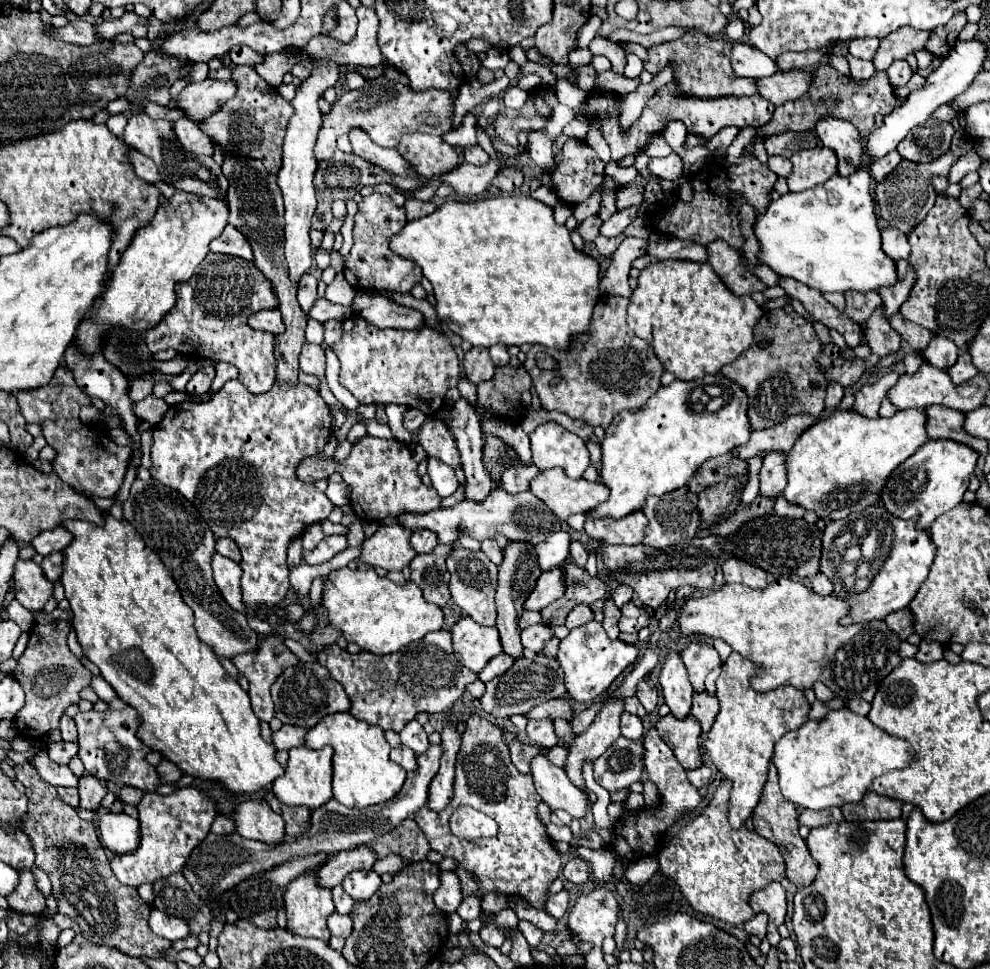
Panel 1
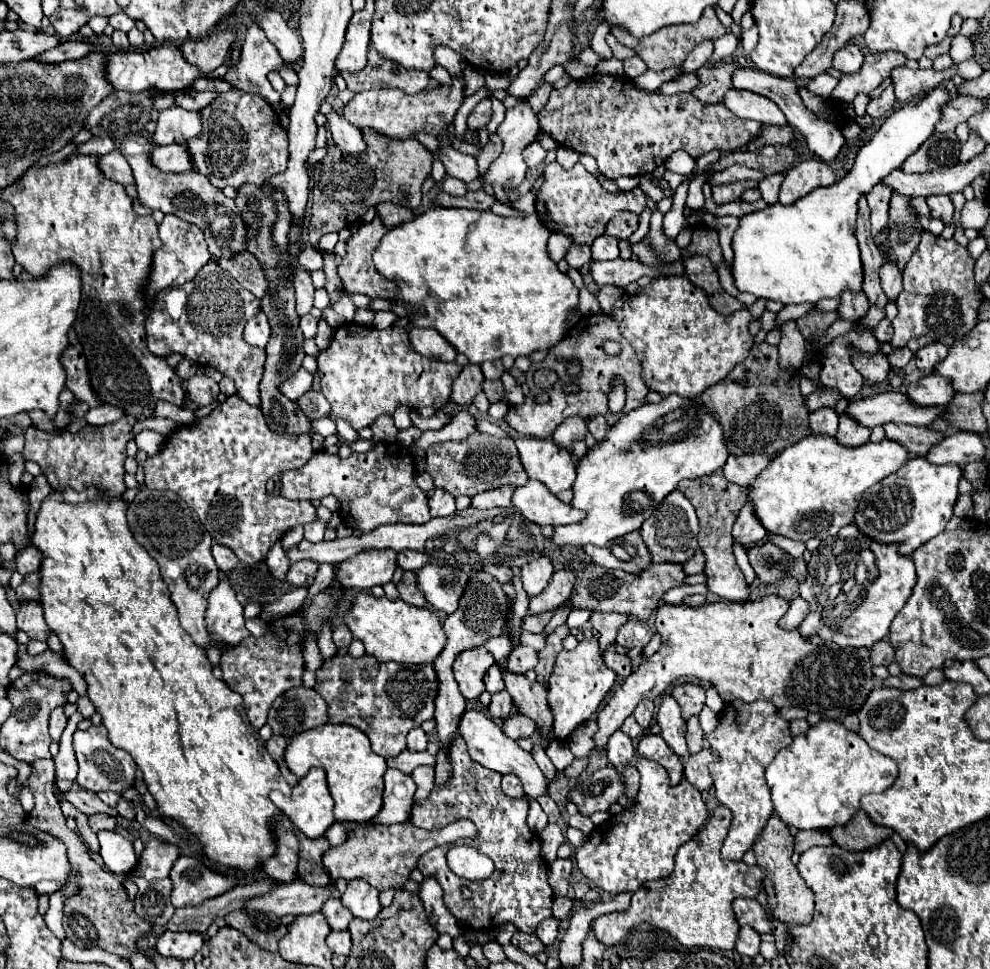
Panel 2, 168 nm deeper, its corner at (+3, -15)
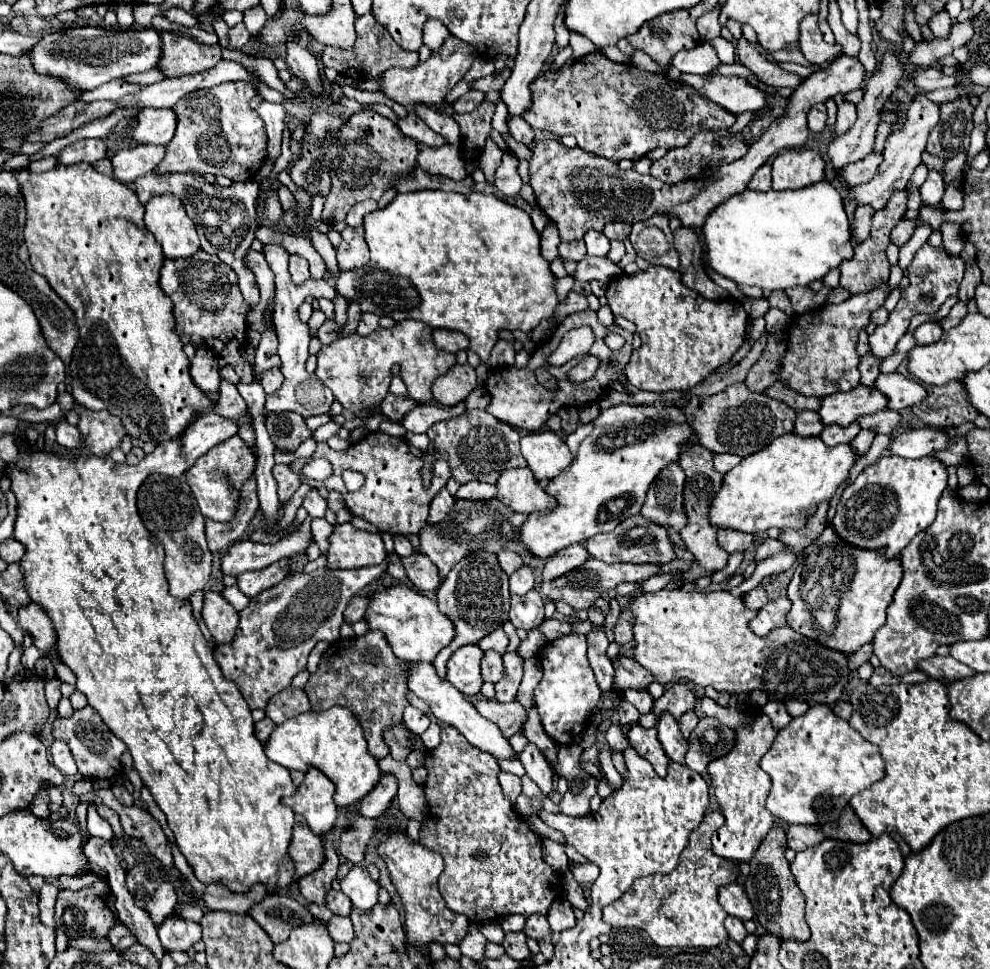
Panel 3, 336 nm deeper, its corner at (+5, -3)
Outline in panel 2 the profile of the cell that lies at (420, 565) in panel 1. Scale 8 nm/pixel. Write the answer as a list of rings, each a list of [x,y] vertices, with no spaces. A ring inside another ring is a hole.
[[[405,571],[399,585],[399,595],[403,601],[417,605],[417,607],[427,607],[427,599],[423,599],[423,593],[419,591],[419,583],[415,579],[415,571]]]

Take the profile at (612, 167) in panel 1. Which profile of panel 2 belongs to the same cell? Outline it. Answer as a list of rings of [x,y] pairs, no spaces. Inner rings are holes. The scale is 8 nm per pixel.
[[[647,195],[646,202],[648,207],[653,209],[653,217],[651,217],[651,231],[647,233],[647,237],[639,243],[633,245],[633,253],[637,253],[639,261],[647,263],[647,265],[665,265],[671,261],[681,259],[679,247],[675,245],[673,239],[667,239],[663,235],[663,213],[659,213],[656,209],[655,202]]]

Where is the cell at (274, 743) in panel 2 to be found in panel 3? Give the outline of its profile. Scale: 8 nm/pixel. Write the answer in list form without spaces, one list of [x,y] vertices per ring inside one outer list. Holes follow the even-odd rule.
[[[263,717],[261,721],[255,723],[255,737],[257,737],[261,743],[265,743],[265,741],[269,739],[269,735],[271,735],[271,731],[273,731],[275,727],[277,727],[277,725],[275,725],[269,717]]]

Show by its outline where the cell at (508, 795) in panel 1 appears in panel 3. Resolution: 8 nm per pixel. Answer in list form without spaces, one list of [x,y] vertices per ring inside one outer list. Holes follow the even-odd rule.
[[[443,727],[441,745],[427,751],[425,769],[429,771],[425,781],[429,823],[423,823],[419,843],[441,853],[445,859],[445,869],[439,877],[439,891],[447,907],[455,913],[467,915],[471,923],[491,921],[513,913],[523,917],[533,913],[547,915],[551,903],[563,897],[563,877],[543,861],[543,839],[527,827],[527,821],[501,793],[501,785],[497,781],[499,765],[493,755],[477,751],[477,747],[473,747],[455,727]],[[477,853],[485,855],[485,859],[477,859]]]

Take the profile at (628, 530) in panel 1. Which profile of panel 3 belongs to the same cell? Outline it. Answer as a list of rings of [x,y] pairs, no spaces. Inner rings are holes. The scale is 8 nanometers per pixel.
[[[641,513],[625,519],[611,533],[595,535],[593,539],[589,539],[585,543],[585,547],[587,547],[587,551],[589,551],[591,557],[601,559],[605,563],[627,561],[627,563],[655,563],[655,565],[663,565],[663,563],[671,563],[677,557],[675,551],[673,551],[673,547],[671,547],[671,543],[669,543],[667,531],[661,525],[645,519]],[[639,535],[645,535],[645,537],[639,539]]]

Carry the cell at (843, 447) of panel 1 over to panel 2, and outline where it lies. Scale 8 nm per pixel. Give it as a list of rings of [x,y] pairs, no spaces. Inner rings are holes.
[[[809,435],[799,443],[785,447],[775,457],[775,461],[769,463],[769,467],[749,487],[749,499],[755,505],[759,521],[769,533],[777,533],[797,541],[807,541],[811,537],[827,539],[829,535],[835,535],[841,527],[853,523],[855,505],[859,505],[859,495],[863,495],[863,491],[867,491],[871,485],[879,483],[893,471],[899,471],[899,467],[903,467],[907,459],[907,447],[895,443],[893,439],[883,439],[879,443],[869,441],[863,447],[839,447],[839,441],[835,437]]]

